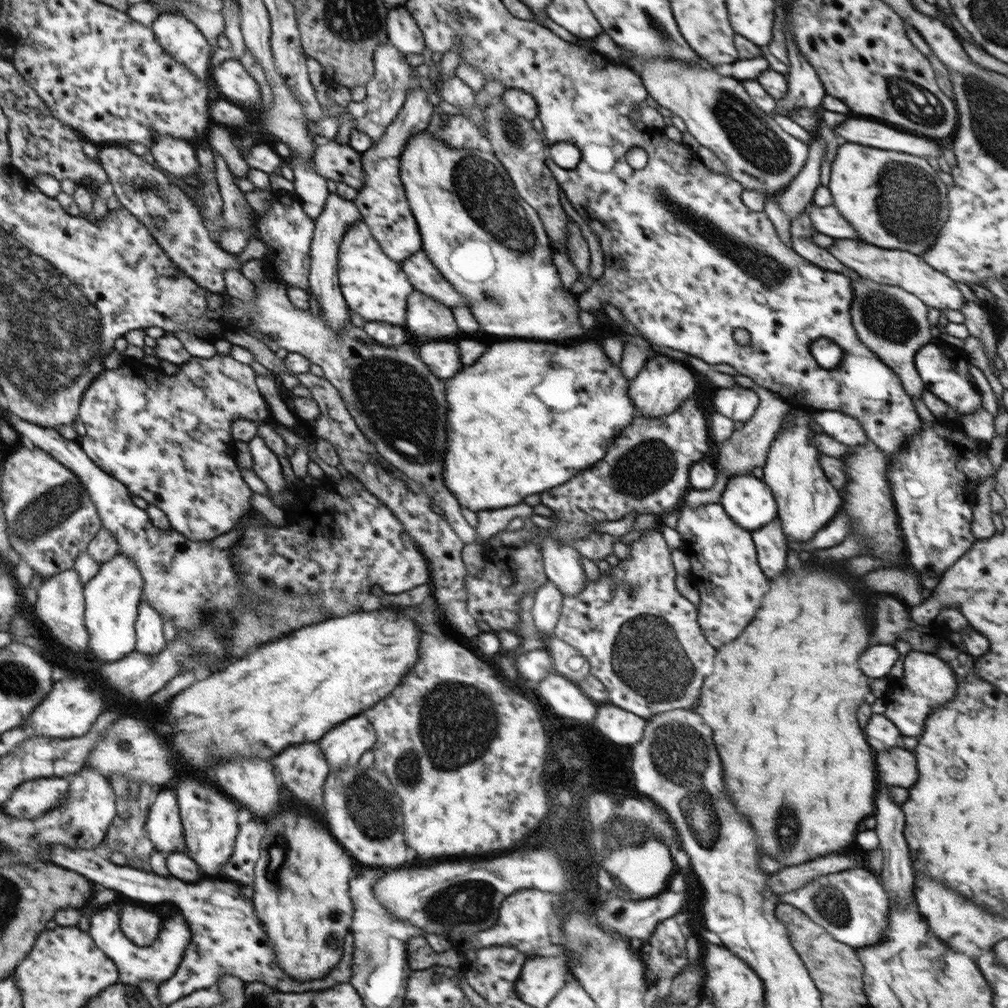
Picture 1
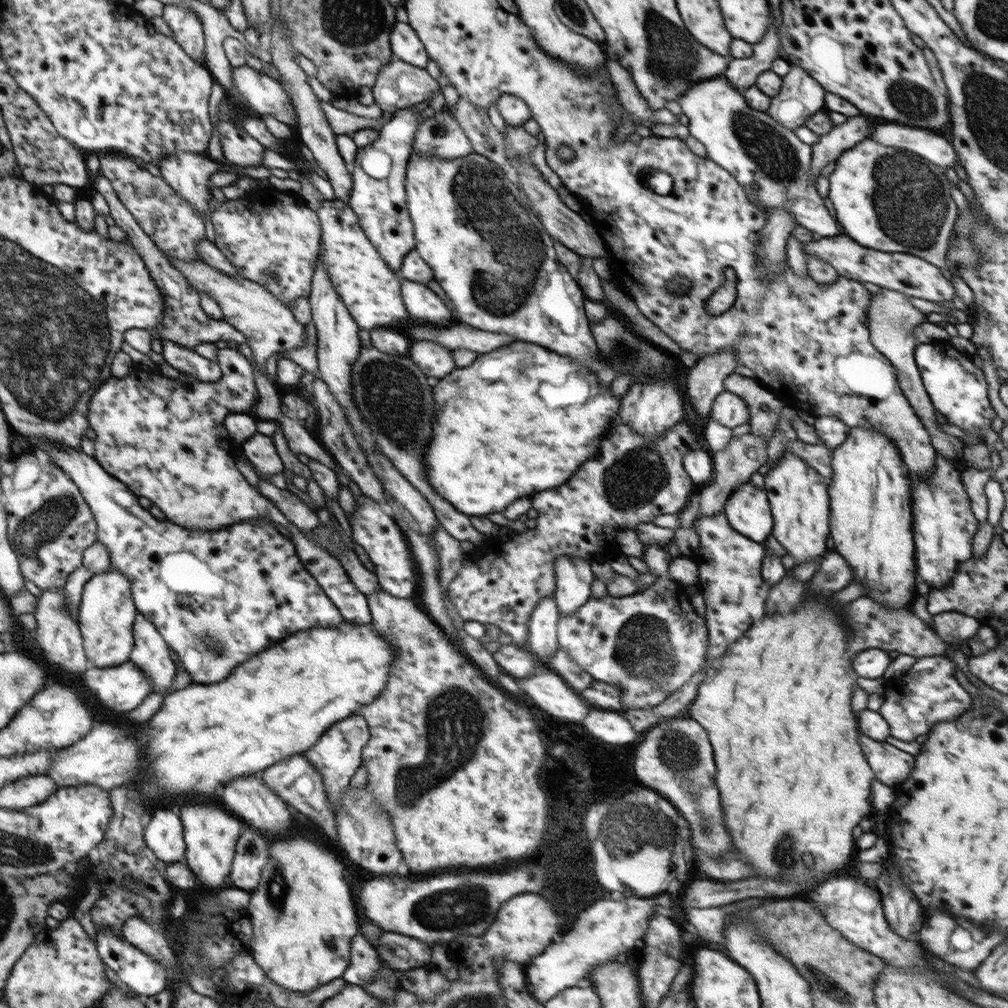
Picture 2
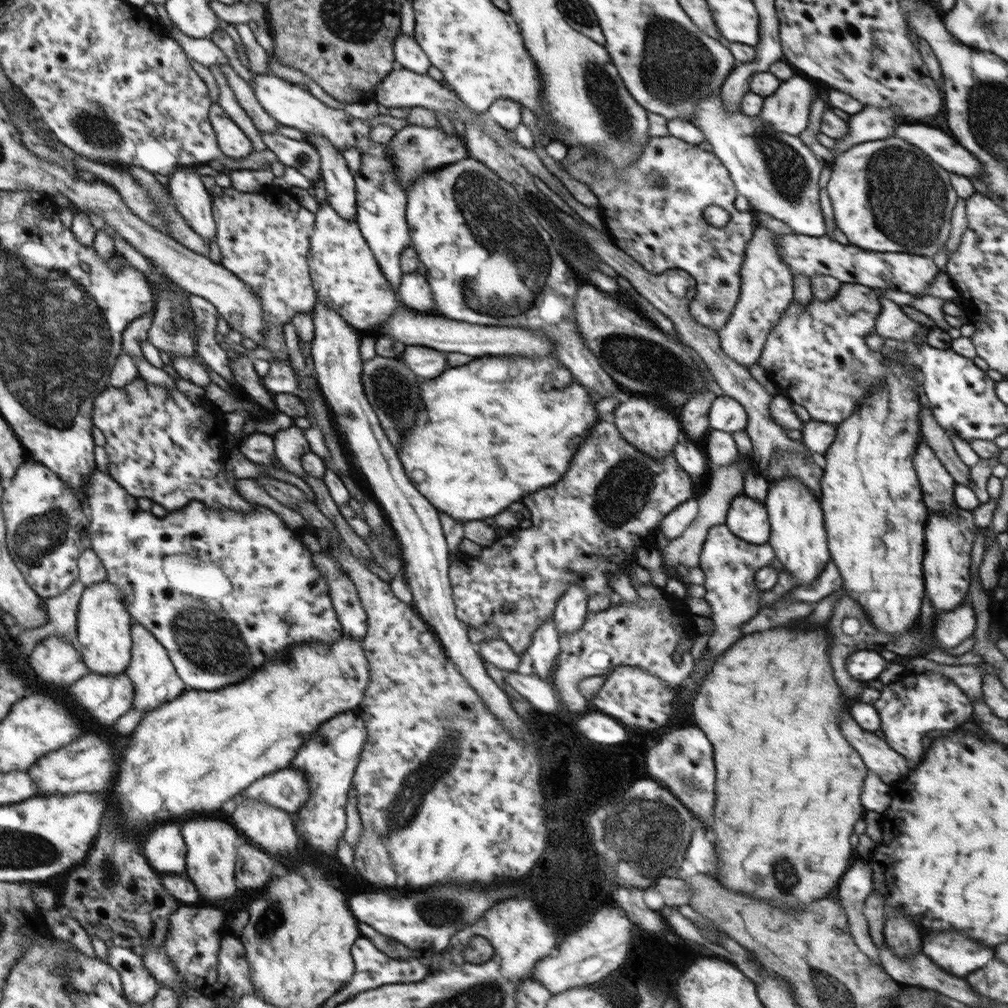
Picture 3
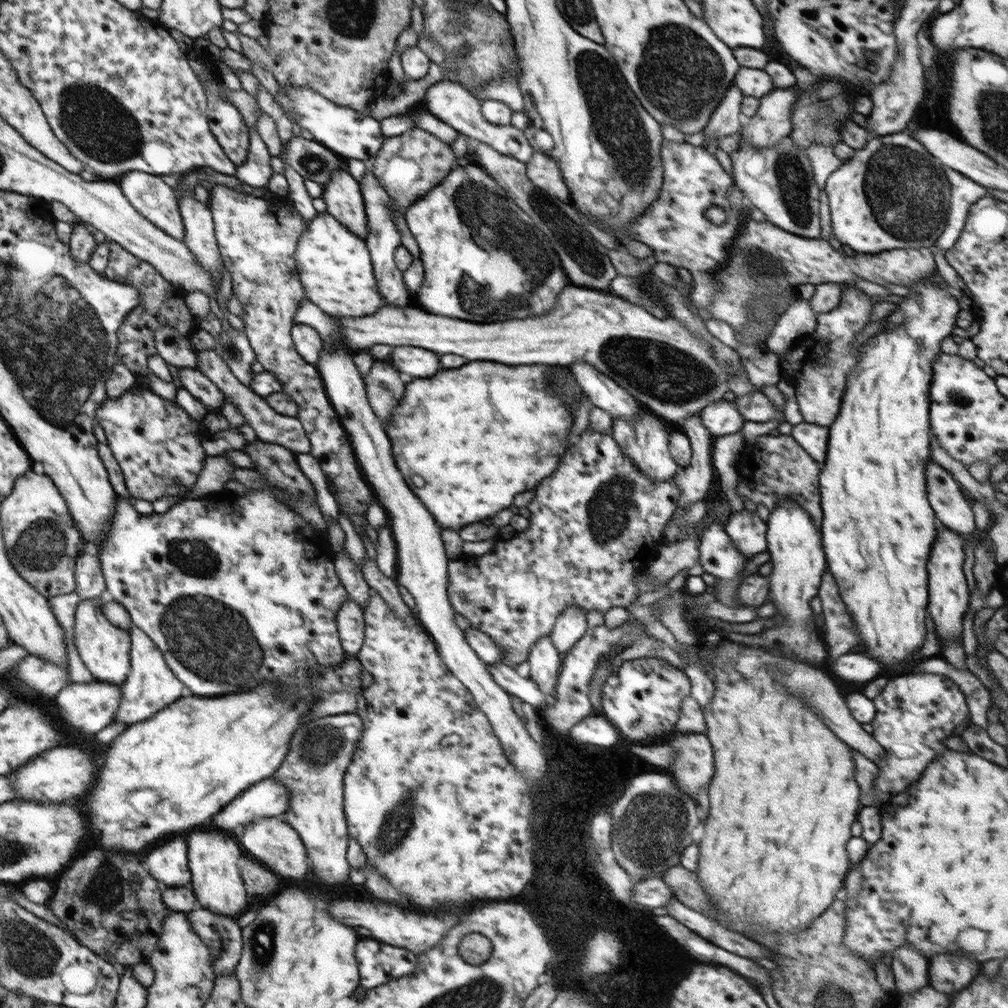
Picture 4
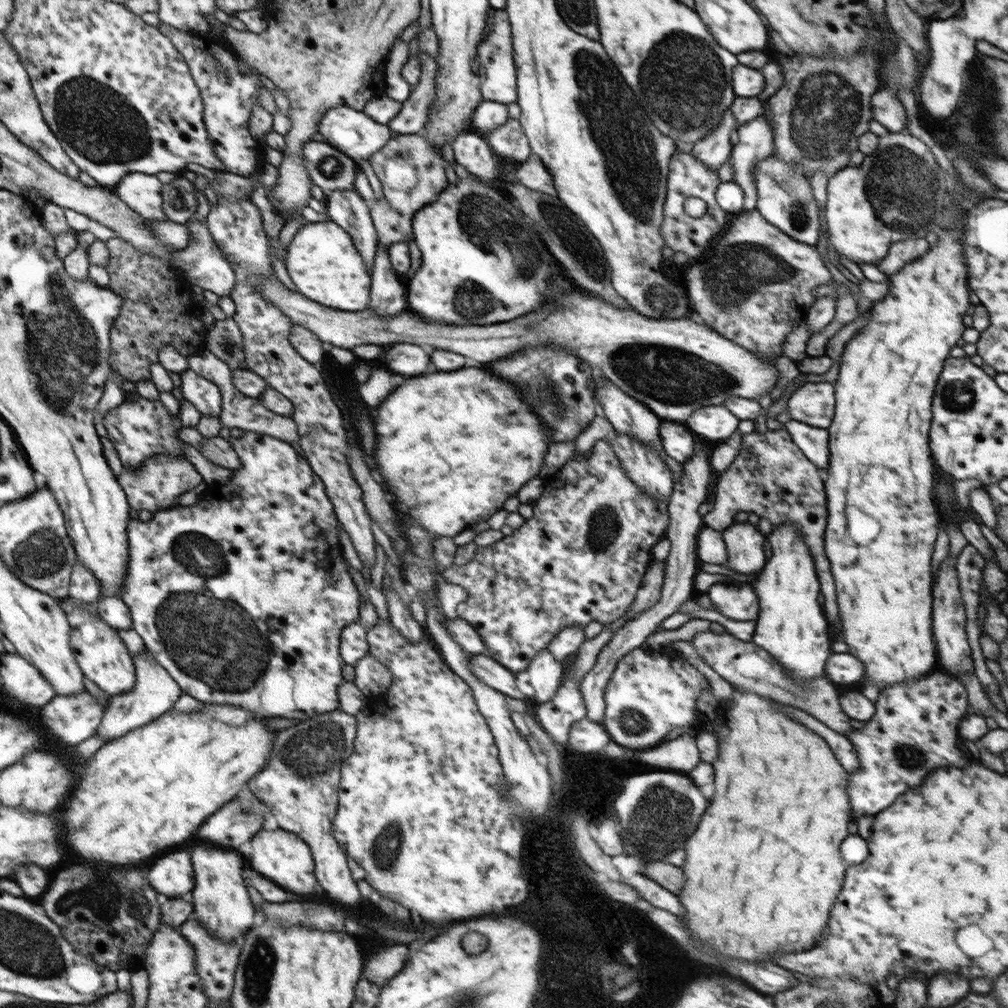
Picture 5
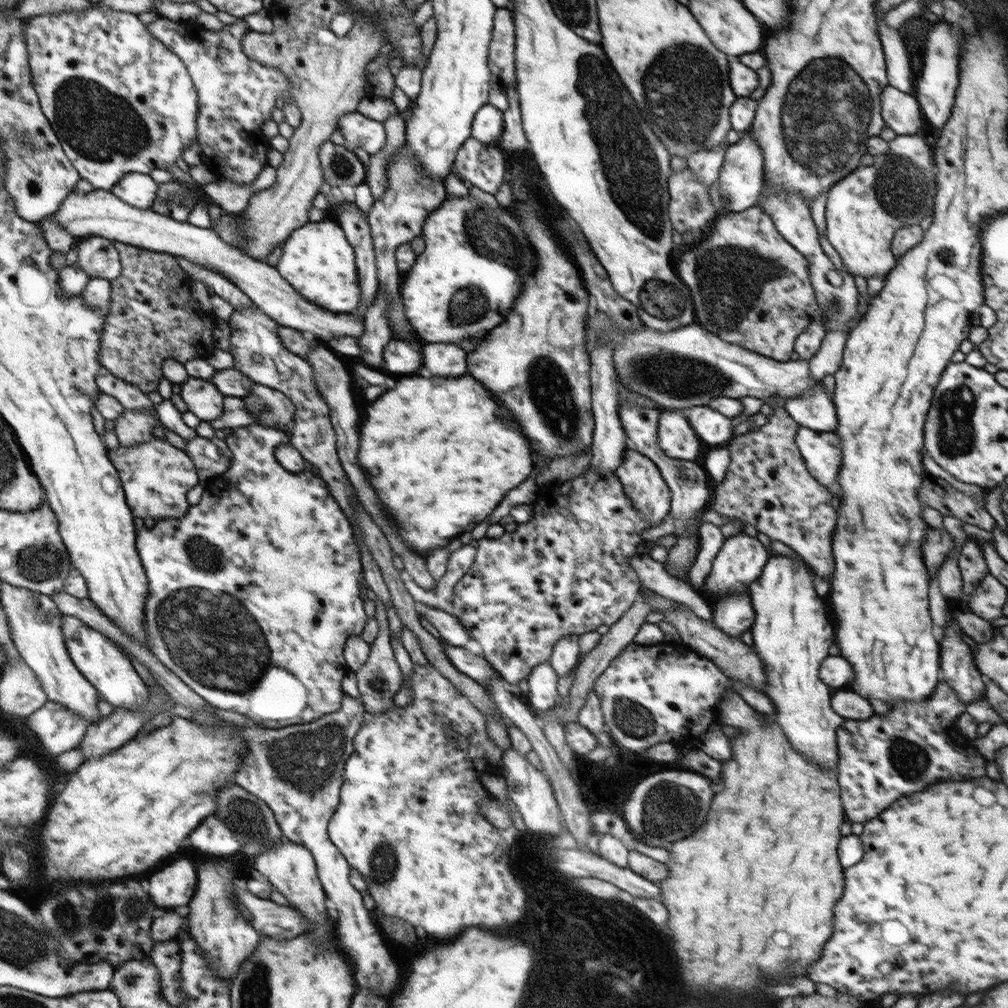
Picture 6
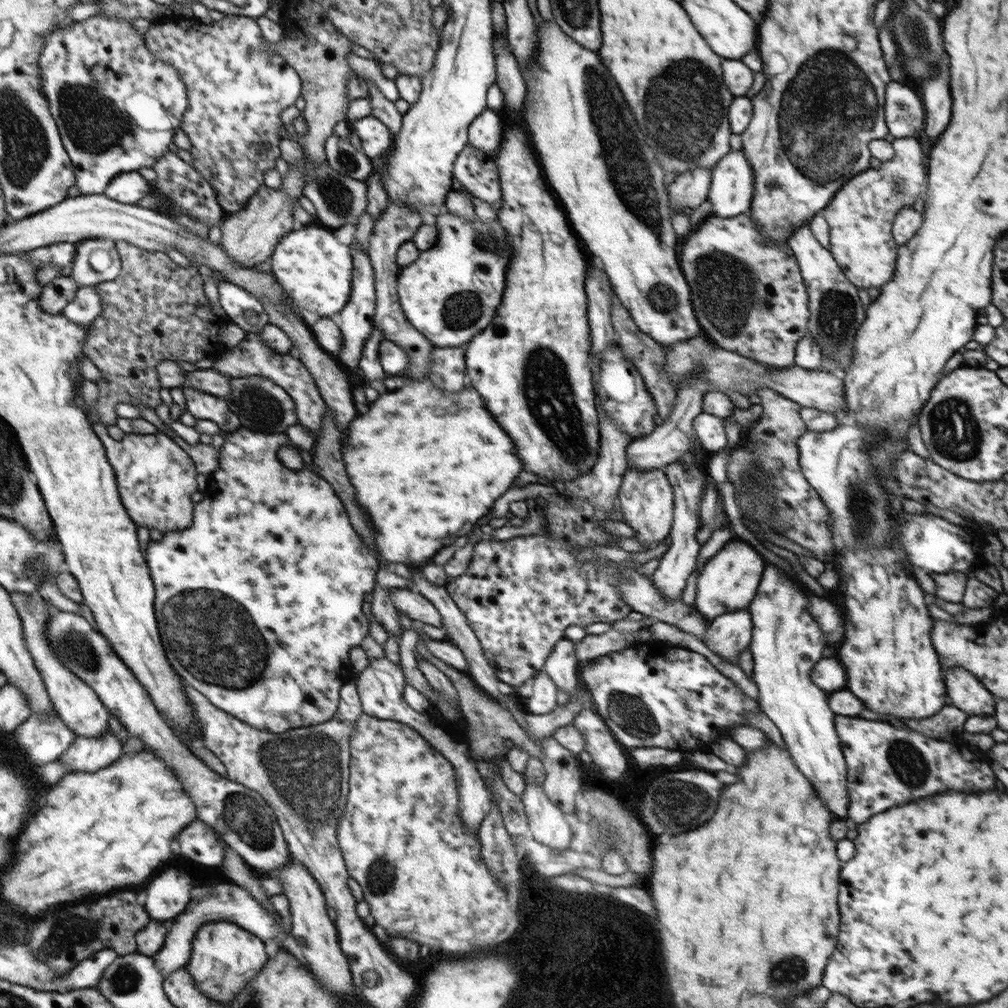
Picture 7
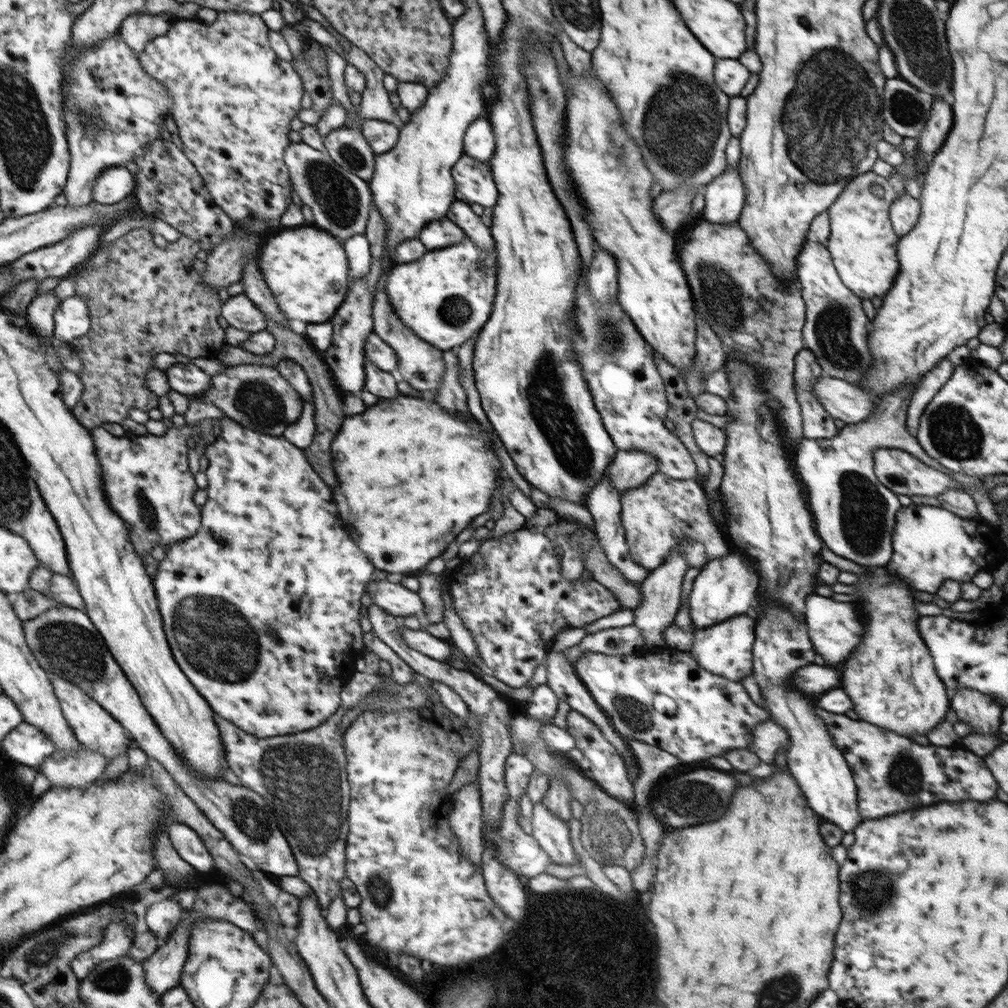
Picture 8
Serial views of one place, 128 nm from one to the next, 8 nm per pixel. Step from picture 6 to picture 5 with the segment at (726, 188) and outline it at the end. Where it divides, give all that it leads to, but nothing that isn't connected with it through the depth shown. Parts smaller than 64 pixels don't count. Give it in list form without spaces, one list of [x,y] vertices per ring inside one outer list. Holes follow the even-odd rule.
[[[760,114],[737,128],[739,142],[731,148],[730,162],[734,174],[734,183],[738,183],[744,191],[743,210],[756,208],[756,180],[754,165],[767,159],[774,152],[774,133],[770,119]]]

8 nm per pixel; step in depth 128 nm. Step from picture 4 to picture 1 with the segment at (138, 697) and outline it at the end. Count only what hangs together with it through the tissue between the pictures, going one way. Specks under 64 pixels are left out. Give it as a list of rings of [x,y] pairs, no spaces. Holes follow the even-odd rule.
[[[142,599],[136,619],[136,652],[158,655],[167,646],[164,639],[164,620],[152,604]]]

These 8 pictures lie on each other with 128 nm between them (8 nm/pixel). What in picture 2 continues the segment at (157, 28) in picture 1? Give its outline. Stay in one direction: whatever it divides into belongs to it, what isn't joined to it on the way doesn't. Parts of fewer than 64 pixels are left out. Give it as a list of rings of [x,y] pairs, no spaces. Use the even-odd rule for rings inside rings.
[[[164,5],[162,18],[184,52],[188,52],[192,60],[205,63],[206,34],[197,14],[181,5]]]

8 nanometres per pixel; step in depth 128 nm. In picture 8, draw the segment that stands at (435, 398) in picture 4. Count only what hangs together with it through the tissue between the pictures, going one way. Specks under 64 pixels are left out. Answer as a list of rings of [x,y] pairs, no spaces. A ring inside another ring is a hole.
[[[400,394],[394,399],[379,399],[376,404],[367,407],[364,412],[346,416],[341,425],[339,436],[336,436],[332,444],[330,454],[332,454],[334,460],[334,470],[336,470],[338,480],[340,480],[340,486],[334,490],[334,496],[336,496],[336,502],[338,502],[338,508],[340,508],[340,516],[344,520],[344,528],[346,528],[346,520],[350,520],[350,526],[352,526],[352,520],[354,520],[354,534],[350,534],[350,536],[356,540],[356,544],[360,544],[360,550],[372,560],[372,564],[378,570],[389,572],[395,578],[399,578],[400,574],[417,575],[431,560],[441,557],[449,545],[448,542],[454,541],[458,534],[470,524],[470,520],[474,520],[476,516],[488,511],[488,504],[492,502],[492,494],[502,480],[502,477],[500,477],[502,462],[496,454],[492,434],[487,432],[486,428],[473,415],[468,417],[468,415],[450,413],[448,409],[444,409],[433,400],[431,395],[412,397]]]

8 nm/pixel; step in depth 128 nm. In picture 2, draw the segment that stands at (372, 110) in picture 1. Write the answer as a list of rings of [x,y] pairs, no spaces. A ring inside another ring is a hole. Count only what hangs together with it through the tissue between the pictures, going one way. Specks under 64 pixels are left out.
[[[393,57],[388,65],[382,65],[375,84],[371,88],[375,103],[382,112],[395,113],[419,102],[430,102],[441,92],[436,74]]]

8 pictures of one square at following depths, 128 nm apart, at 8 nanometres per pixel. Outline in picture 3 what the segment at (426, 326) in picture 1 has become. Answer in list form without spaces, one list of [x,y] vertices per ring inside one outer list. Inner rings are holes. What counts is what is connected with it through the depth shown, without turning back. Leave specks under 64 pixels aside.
[[[416,271],[403,273],[401,282],[398,294],[408,308],[416,312],[428,312],[428,314],[436,312],[432,289],[424,276]]]

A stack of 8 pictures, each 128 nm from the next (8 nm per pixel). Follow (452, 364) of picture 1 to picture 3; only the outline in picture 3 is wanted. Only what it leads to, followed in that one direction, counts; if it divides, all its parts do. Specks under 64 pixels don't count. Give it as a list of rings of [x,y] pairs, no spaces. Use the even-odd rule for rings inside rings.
[[[408,346],[404,350],[404,362],[412,372],[424,378],[436,378],[448,368],[444,352],[422,346]]]

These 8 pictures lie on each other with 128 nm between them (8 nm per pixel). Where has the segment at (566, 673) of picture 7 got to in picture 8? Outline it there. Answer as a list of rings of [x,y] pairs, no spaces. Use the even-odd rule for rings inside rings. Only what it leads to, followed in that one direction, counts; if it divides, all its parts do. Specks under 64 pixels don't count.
[[[550,650],[547,653],[547,683],[548,686],[554,691],[559,701],[566,701],[570,705],[571,710],[575,710],[580,714],[588,717],[598,728],[602,731],[602,735],[618,749],[618,753],[622,755],[622,760],[626,763],[626,770],[628,771],[628,779],[634,782],[638,778],[639,767],[634,759],[633,753],[630,752],[628,744],[625,744],[625,738],[620,736],[614,726],[610,722],[610,718],[606,715],[606,712],[602,708],[598,707],[598,704],[593,700],[592,695],[588,692],[587,686],[580,680],[580,677],[576,674],[573,663],[566,659],[566,653],[564,650],[553,651]]]

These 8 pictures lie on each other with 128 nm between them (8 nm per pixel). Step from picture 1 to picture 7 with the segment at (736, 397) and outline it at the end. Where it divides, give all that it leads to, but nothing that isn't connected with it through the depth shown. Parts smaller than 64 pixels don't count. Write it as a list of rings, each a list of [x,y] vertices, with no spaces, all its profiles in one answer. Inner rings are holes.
[[[700,413],[693,421],[694,436],[710,454],[722,451],[727,445],[725,420],[708,413]]]

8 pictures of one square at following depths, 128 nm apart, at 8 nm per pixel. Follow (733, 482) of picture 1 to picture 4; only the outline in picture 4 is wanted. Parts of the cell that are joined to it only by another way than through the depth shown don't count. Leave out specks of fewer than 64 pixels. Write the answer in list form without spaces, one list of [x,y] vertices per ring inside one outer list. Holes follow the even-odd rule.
[[[747,509],[733,511],[728,517],[724,530],[732,539],[738,551],[751,558],[767,550],[767,523],[757,513]]]

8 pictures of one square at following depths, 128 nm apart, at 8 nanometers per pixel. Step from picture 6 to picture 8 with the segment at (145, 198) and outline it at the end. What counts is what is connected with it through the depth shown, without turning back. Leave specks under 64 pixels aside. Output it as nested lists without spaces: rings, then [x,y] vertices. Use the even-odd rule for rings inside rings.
[[[112,166],[100,172],[96,178],[92,200],[100,204],[116,204],[127,196],[134,196],[134,174],[131,174],[126,167]]]

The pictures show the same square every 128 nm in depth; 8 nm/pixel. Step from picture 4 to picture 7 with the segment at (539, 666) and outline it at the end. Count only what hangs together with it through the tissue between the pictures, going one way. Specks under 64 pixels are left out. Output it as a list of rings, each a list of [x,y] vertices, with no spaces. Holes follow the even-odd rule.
[[[544,669],[534,675],[532,695],[523,702],[527,713],[544,714],[553,711],[557,706],[557,686]]]

